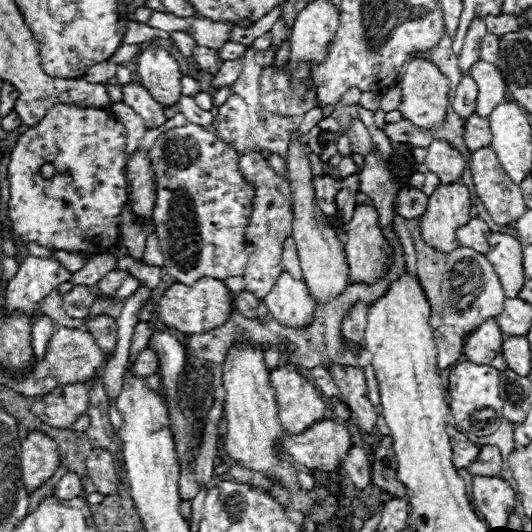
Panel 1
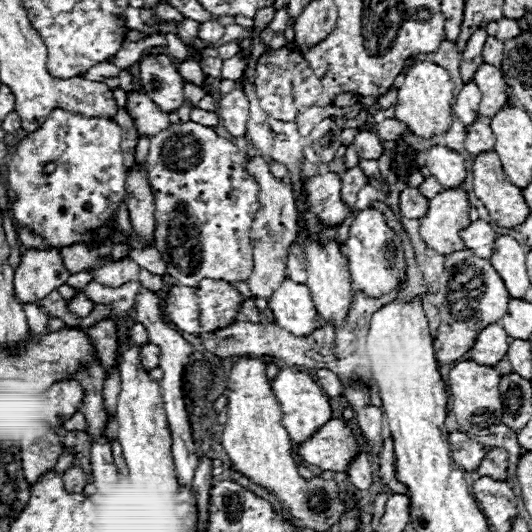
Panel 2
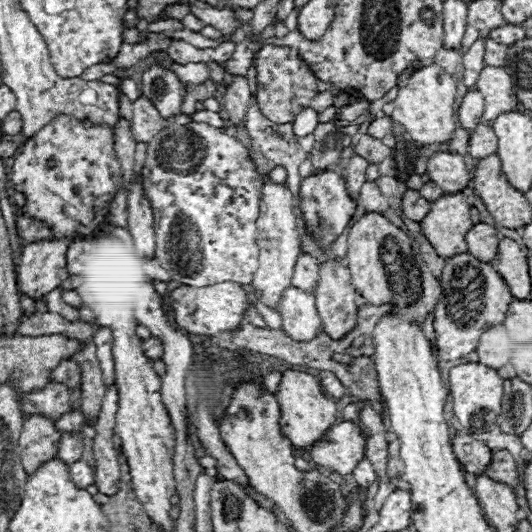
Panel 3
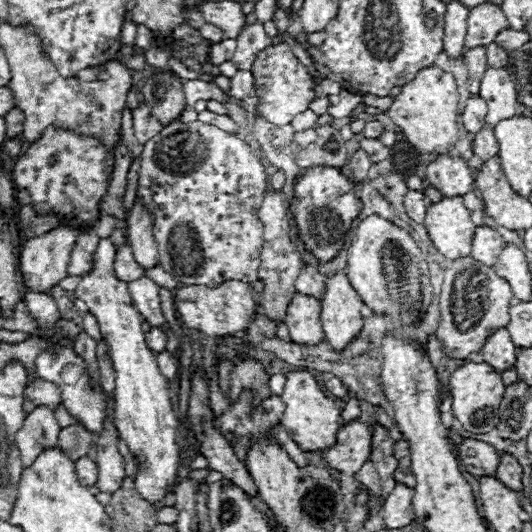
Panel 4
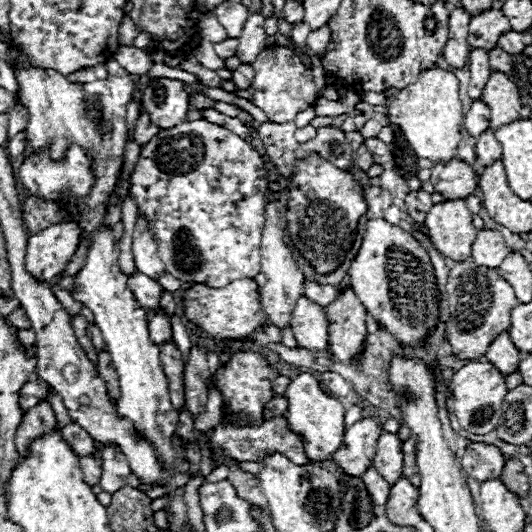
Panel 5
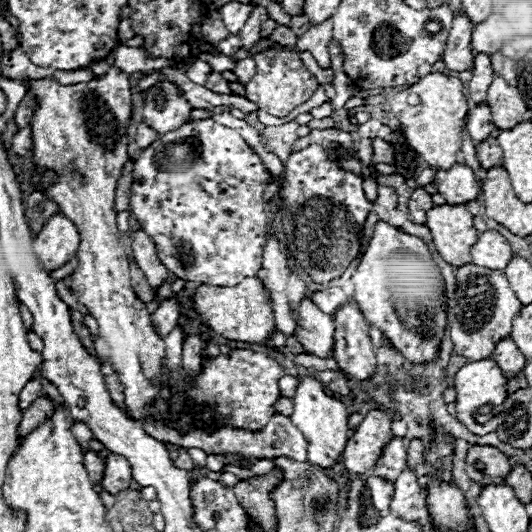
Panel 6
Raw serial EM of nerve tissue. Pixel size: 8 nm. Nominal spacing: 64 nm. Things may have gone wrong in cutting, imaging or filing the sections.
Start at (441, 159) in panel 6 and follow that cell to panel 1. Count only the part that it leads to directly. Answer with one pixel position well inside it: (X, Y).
(425, 90)

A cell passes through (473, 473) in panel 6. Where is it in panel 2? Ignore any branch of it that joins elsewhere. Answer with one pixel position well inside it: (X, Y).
(467, 453)

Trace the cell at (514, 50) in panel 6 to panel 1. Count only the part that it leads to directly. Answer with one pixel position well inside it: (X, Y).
(499, 25)

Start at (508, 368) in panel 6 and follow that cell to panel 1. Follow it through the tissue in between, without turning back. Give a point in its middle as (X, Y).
(482, 346)

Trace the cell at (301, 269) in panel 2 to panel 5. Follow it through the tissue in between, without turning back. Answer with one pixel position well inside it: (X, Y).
(324, 295)

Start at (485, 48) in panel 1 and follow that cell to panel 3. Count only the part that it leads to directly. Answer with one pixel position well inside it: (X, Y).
(496, 54)

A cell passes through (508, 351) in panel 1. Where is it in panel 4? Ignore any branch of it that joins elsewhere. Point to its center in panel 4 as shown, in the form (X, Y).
(528, 363)

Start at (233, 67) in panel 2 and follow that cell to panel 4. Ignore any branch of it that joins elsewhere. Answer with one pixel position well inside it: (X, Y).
(254, 40)

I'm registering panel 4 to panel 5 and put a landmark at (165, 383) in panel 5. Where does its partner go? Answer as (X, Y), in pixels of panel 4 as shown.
(165, 383)

